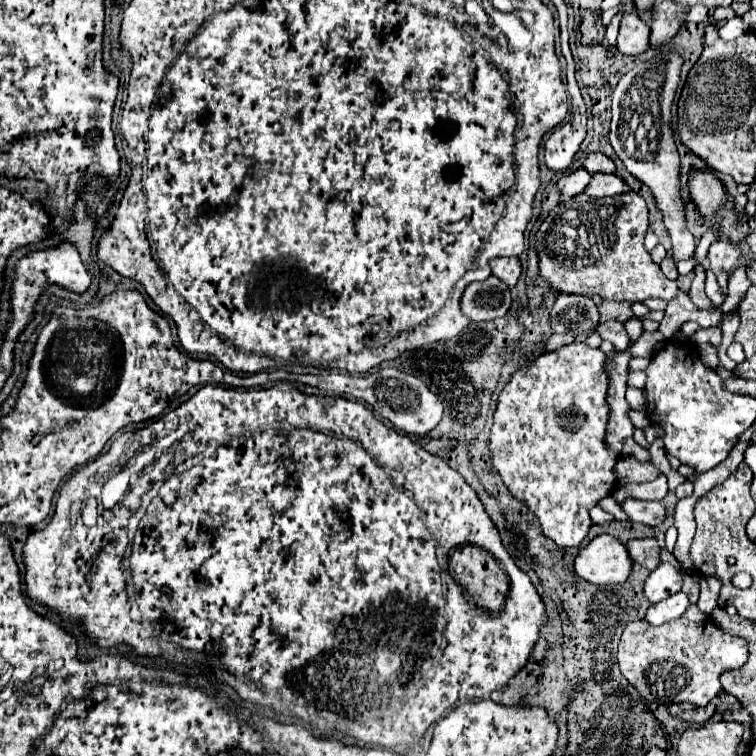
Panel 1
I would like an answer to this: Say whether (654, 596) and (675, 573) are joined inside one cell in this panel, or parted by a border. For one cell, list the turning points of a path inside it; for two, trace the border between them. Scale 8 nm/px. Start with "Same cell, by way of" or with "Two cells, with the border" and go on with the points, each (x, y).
Same cell, by way of (659, 588)

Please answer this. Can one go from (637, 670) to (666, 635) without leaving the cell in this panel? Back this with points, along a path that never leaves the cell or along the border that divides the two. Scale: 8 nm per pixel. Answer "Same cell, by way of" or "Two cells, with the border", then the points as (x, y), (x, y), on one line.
Same cell, by way of (655, 643)

